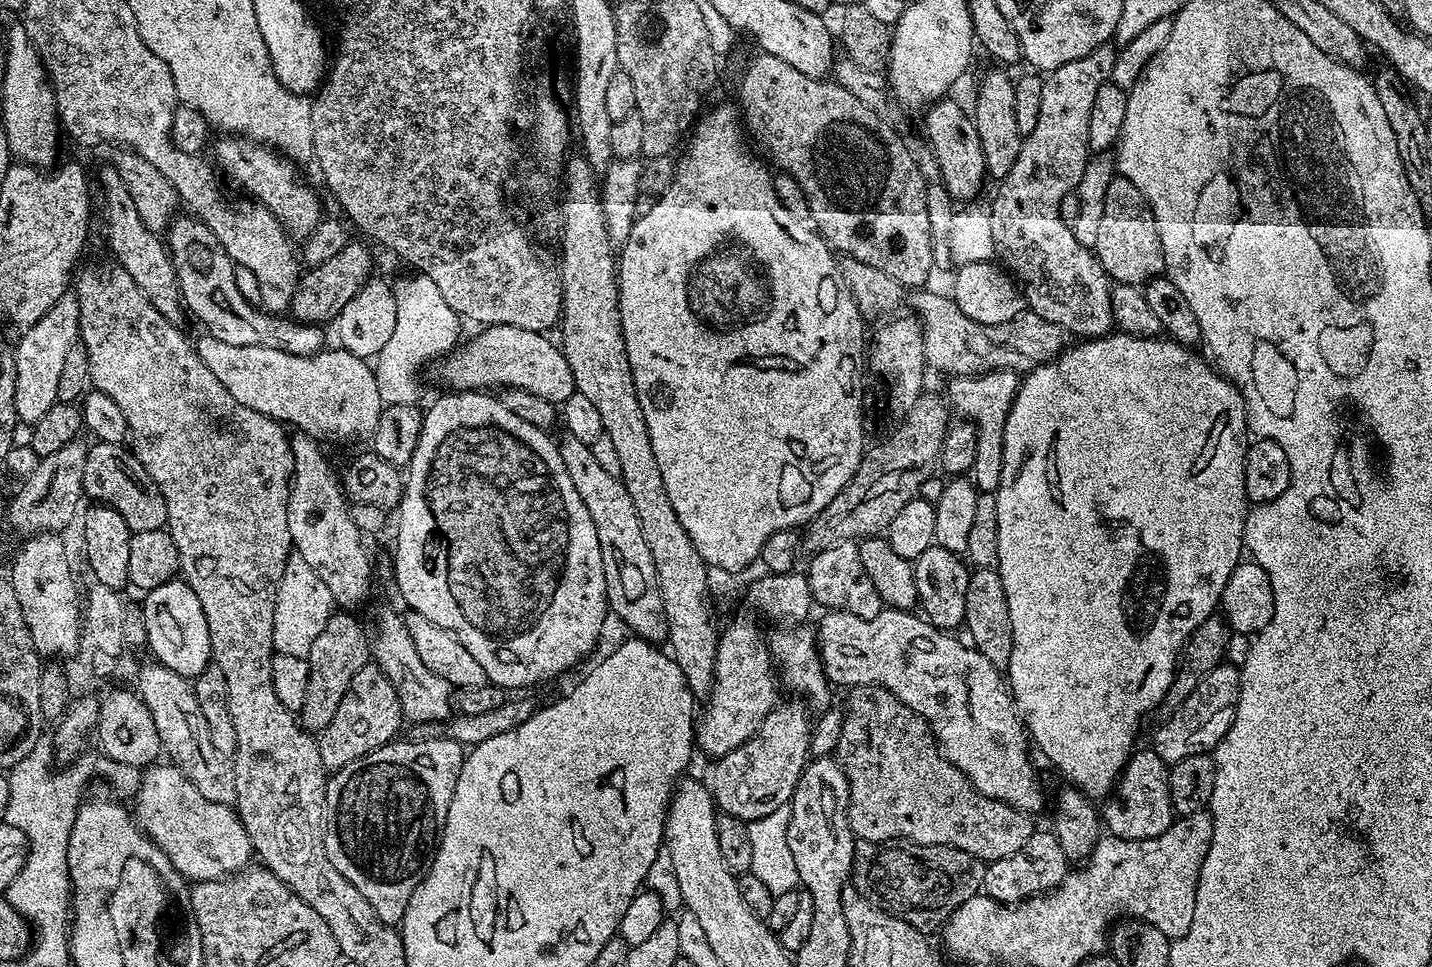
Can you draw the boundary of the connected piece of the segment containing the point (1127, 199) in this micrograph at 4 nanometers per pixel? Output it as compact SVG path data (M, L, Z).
M1119 174L1106 188L1105 207L1093 251L1104 272L1115 283L1140 286L1165 271L1161 239L1152 212L1141 191Z

